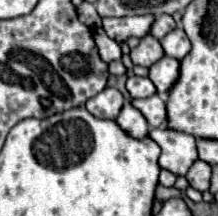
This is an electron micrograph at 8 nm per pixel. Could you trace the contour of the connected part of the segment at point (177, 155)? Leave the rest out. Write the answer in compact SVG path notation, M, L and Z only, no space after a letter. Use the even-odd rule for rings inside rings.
M158 127L150 131L150 137L162 149L162 155L158 159L160 167L172 171L174 175L186 175L192 163L198 159L196 137L188 133L182 133L170 127Z

